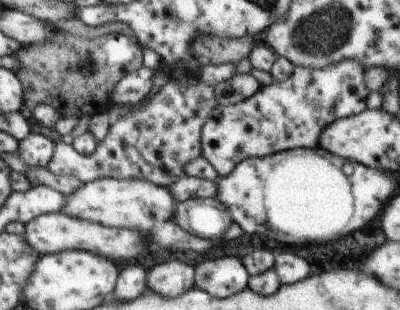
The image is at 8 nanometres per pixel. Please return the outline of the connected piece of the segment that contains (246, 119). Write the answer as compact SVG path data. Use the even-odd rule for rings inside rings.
M343 59L343 61L339 61L339 63L333 63L333 65L329 65L329 67L323 67L322 69L312 69L311 67L302 67L297 65L295 70L291 73L291 77L289 77L286 82L277 83L273 81L271 85L261 86L260 90L257 91L255 95L248 97L241 103L236 103L233 105L218 104L217 107L213 108L210 118L207 119L201 128L201 159L209 162L214 167L214 170L218 173L219 177L221 177L231 173L233 168L238 163L241 163L241 161L247 158L260 158L296 148L317 148L319 146L319 137L321 137L321 133L329 125L331 125L331 123L334 123L337 121L337 119L347 118L351 115L358 115L367 109L366 100L369 94L369 89L367 89L367 85L365 85L365 68L363 68L363 65L361 65L359 61L355 61L355 59Z

